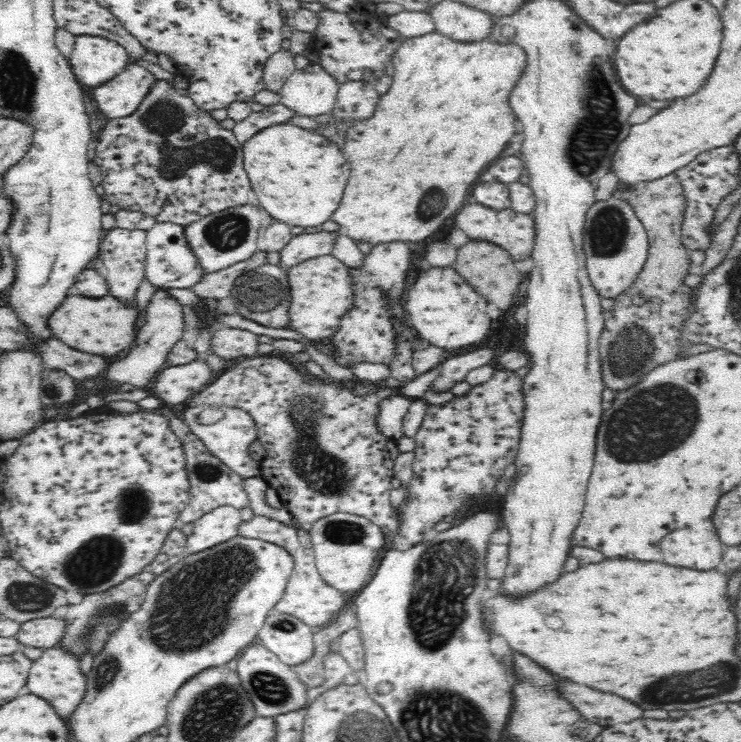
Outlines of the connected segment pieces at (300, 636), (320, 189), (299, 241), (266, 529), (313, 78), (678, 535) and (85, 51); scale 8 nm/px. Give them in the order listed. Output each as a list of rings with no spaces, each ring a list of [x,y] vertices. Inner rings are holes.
[[[272,615],[268,616],[258,630],[256,641],[291,667],[306,662],[315,650],[313,629],[295,616],[286,615],[287,620],[284,620],[284,615],[276,617],[278,620],[272,620]]]
[[[290,122],[260,130],[248,142],[244,142],[243,165],[251,187],[258,197],[258,206],[264,213],[278,222],[290,226],[302,226],[304,229],[316,228],[330,220],[330,216],[334,214],[334,210],[342,200],[348,176],[350,176],[350,164],[346,162],[346,158],[342,156],[334,140],[328,142],[328,139],[322,135],[293,126]]]
[[[322,230],[316,233],[294,235],[288,244],[281,248],[278,266],[288,269],[311,258],[332,255],[336,238],[338,238],[338,231],[327,232]]]
[[[254,515],[248,522],[243,521],[238,526],[238,535],[277,544],[293,557],[299,546],[297,529],[292,525],[260,515]]]
[[[318,63],[295,69],[281,90],[279,102],[300,116],[314,117],[331,112],[336,104],[338,81]]]
[[[704,521],[704,526],[682,527],[669,532],[662,540],[664,562],[682,568],[712,570],[722,562],[722,542],[718,540],[716,527]]]
[[[75,36],[69,63],[78,82],[96,88],[118,76],[130,62],[127,50],[98,36]]]

